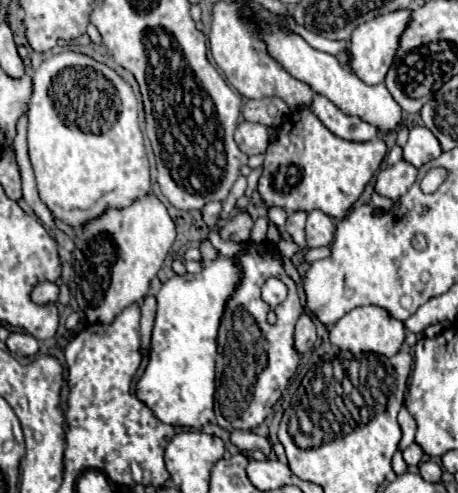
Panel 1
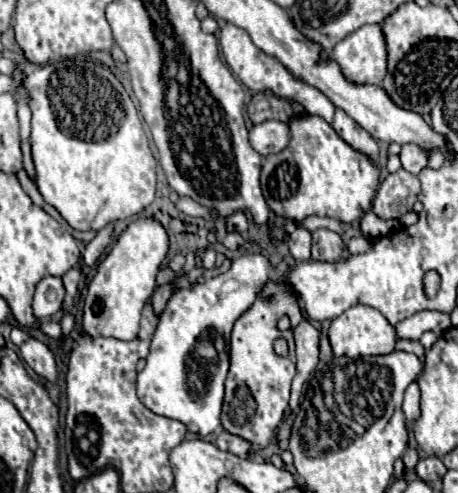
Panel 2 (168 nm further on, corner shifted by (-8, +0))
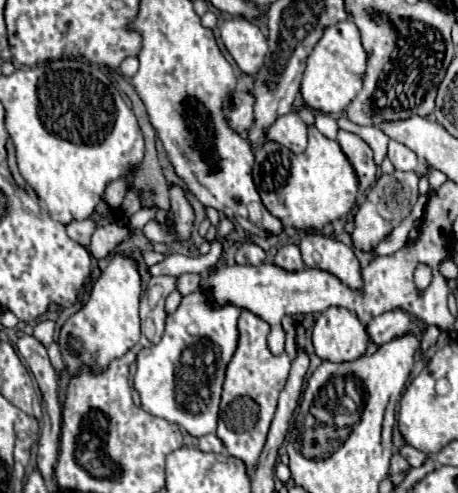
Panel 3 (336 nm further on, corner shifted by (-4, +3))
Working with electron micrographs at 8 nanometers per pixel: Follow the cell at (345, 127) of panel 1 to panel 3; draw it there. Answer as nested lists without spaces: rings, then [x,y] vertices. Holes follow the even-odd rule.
[[[344,130],[338,132],[336,142],[340,144],[342,152],[346,154],[346,158],[350,160],[350,164],[356,172],[360,192],[368,190],[372,186],[372,182],[376,180],[376,166],[374,166],[374,160],[372,160],[370,146],[362,138],[358,138],[356,134],[350,134],[350,132],[344,132]]]

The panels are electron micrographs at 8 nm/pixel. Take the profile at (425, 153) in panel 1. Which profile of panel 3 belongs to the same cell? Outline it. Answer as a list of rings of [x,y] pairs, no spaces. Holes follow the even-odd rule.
[[[390,140],[388,144],[388,158],[396,170],[418,170],[416,154],[396,140]]]

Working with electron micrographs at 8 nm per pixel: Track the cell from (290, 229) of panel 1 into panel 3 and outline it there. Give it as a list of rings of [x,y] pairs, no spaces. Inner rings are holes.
[[[296,244],[282,246],[278,250],[278,254],[274,256],[274,264],[282,270],[288,270],[288,272],[298,272],[298,270],[306,268],[302,262],[302,256],[300,256],[300,248]]]

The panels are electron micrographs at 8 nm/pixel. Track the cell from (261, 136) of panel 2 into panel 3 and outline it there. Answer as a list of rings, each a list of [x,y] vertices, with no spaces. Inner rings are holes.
[[[290,112],[280,116],[272,128],[268,128],[268,140],[276,140],[278,144],[290,148],[292,152],[304,152],[306,142],[308,142],[308,126],[306,122],[298,116],[298,112]]]

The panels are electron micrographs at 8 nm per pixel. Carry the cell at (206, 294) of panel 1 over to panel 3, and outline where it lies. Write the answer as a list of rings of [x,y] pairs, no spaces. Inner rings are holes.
[[[200,290],[184,296],[178,310],[172,316],[168,316],[166,332],[162,340],[156,346],[142,348],[138,354],[138,370],[134,374],[134,388],[140,392],[142,408],[154,416],[160,416],[172,424],[178,424],[180,428],[184,428],[188,434],[196,438],[216,432],[224,372],[238,346],[238,328],[236,328],[238,316],[240,316],[240,308],[230,304],[222,308],[212,308],[208,304],[208,298]]]

